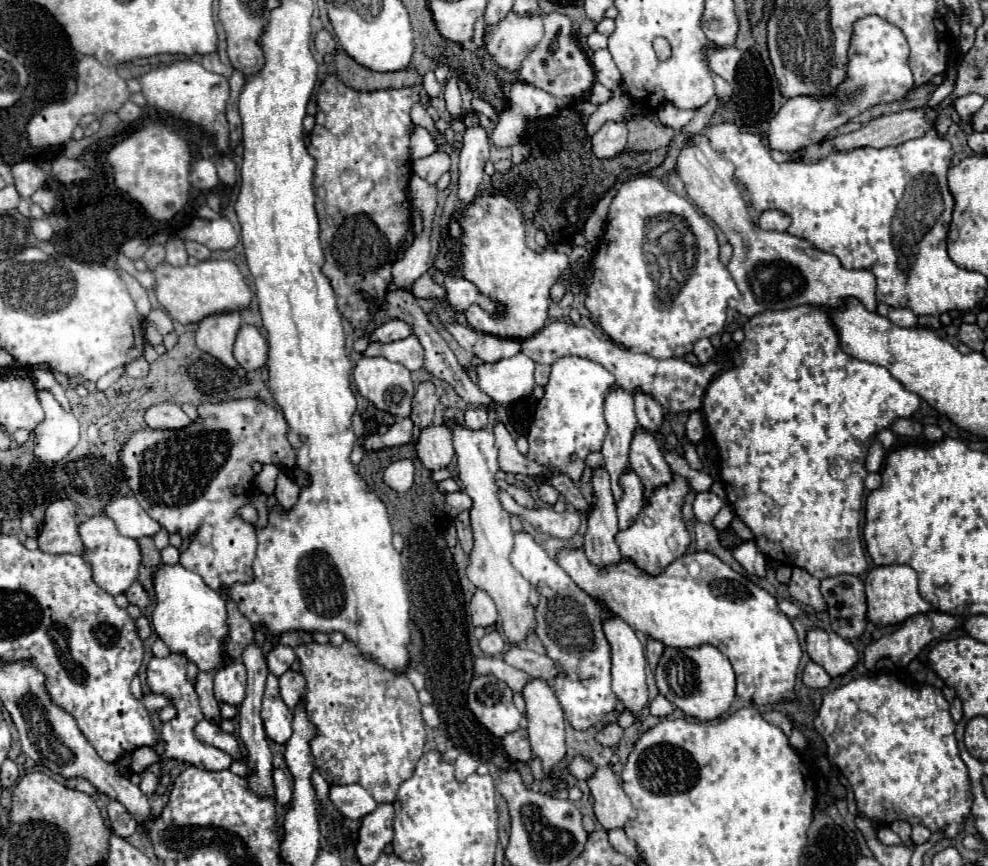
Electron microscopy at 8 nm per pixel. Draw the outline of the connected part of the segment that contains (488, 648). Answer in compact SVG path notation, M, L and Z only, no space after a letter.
M489 632L481 638L481 650L487 656L501 656L505 652L505 640L499 632Z

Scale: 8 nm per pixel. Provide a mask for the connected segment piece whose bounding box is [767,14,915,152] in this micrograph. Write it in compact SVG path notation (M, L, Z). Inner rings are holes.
M869 14L853 22L853 34L847 54L847 76L835 88L833 94L825 98L815 96L795 96L789 98L783 108L769 122L769 146L781 152L799 152L811 144L821 142L831 130L847 124L861 112L873 108L875 104L903 102L907 94L915 88L913 72L909 68L909 44L905 34L889 20Z

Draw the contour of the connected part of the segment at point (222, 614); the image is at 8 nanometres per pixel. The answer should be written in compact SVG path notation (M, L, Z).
M159 566L155 574L157 604L153 610L153 626L157 636L173 654L185 654L201 672L211 672L227 662L225 638L229 636L227 606L219 592L211 590L203 578L183 566Z

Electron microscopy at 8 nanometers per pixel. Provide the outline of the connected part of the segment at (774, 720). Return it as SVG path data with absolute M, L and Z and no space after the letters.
M769 710L769 712L763 714L763 718L765 718L769 724L781 728L787 736L791 736L791 728L793 728L793 724L789 722L789 718L787 718L785 714L781 714L781 712L777 712L777 710Z

